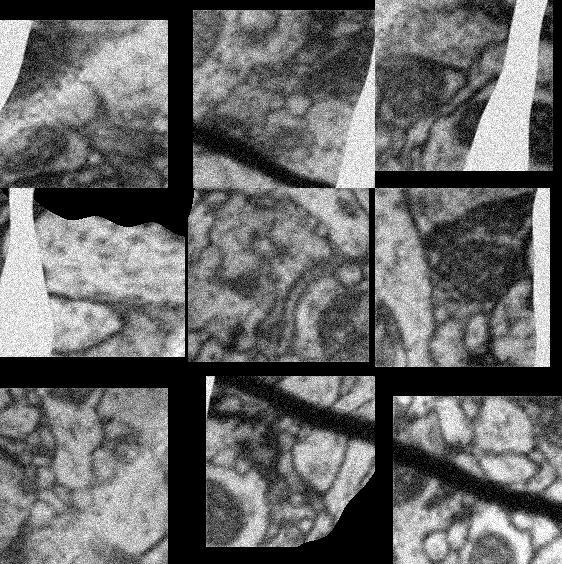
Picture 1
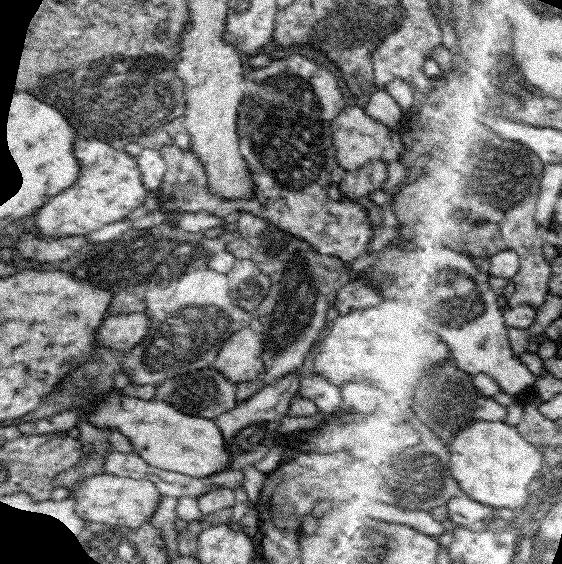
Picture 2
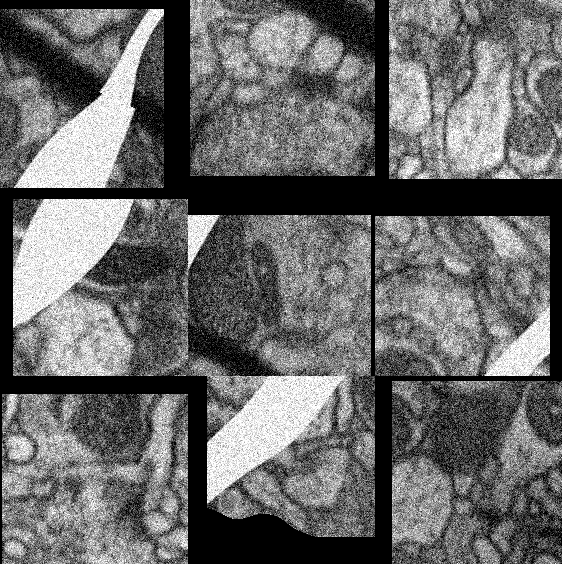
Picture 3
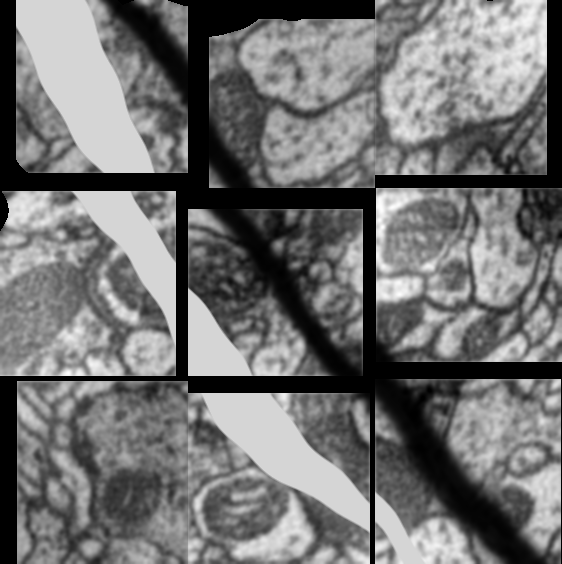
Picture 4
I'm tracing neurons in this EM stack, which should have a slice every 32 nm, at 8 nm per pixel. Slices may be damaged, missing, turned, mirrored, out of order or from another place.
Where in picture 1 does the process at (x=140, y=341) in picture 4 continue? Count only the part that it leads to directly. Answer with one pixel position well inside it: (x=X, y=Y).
(x=502, y=425)

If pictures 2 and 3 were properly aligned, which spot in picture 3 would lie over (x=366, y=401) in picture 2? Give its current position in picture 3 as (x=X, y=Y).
(x=24, y=344)

